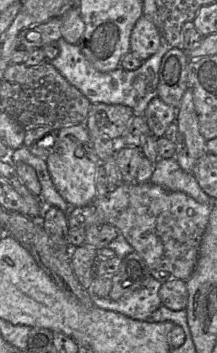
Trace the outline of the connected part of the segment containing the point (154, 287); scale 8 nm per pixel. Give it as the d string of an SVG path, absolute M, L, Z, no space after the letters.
M150 277L149 283L145 287L117 301L109 298L101 298L93 292L89 292L89 294L94 306L118 312L131 319L148 321L152 313L162 305L159 296L161 286L161 282L154 277Z

